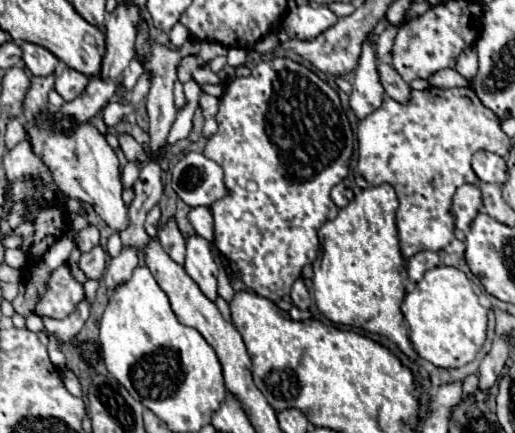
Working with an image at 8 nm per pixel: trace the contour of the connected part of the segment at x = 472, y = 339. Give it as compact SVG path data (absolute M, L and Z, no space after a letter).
M436 266L410 290L402 302L402 314L408 322L408 336L418 356L440 368L460 368L472 362L486 340L488 310L478 302L472 282L452 266Z

